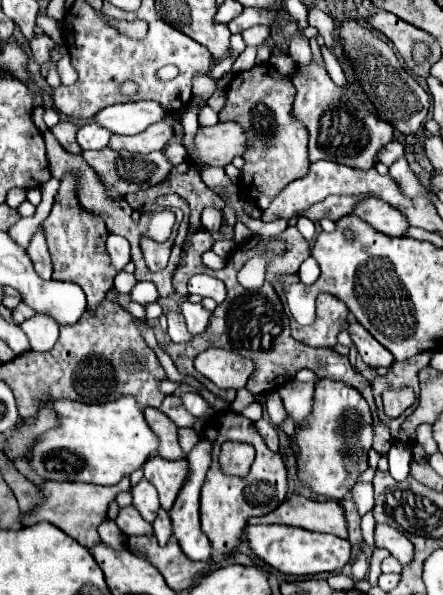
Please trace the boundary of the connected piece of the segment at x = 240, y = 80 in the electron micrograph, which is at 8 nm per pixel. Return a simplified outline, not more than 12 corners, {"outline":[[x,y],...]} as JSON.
{"outline":[[272,64],[240,72],[220,122],[252,140],[242,190],[268,208],[308,174],[294,86]]}

